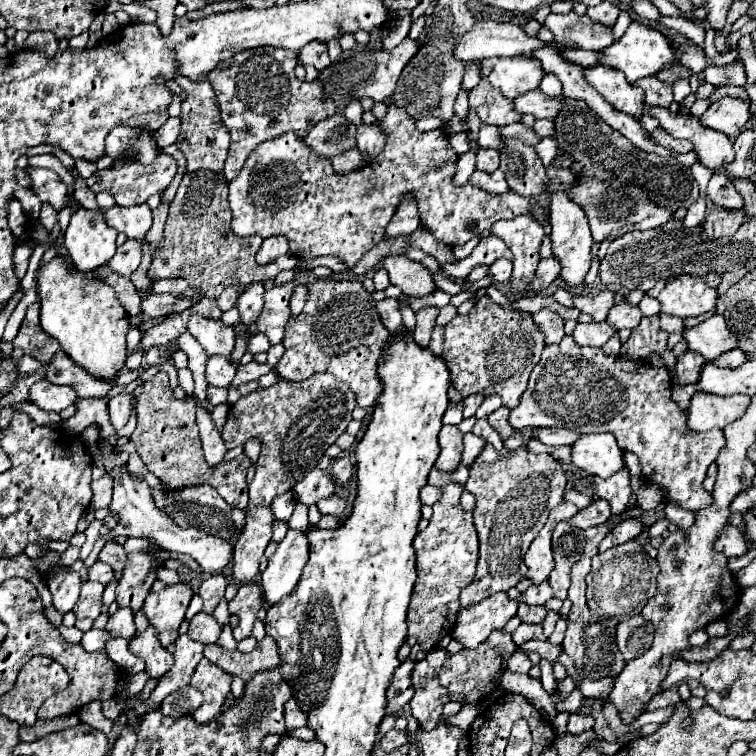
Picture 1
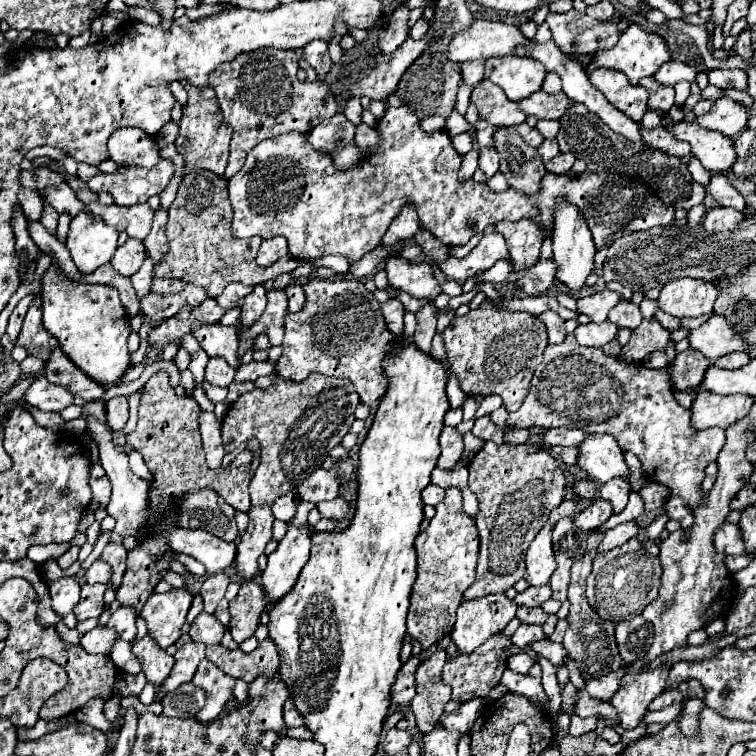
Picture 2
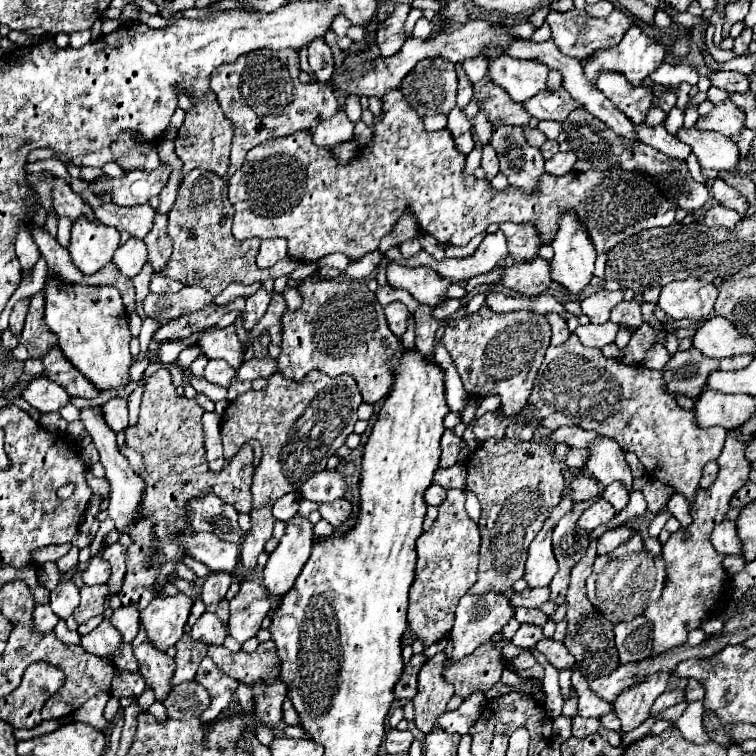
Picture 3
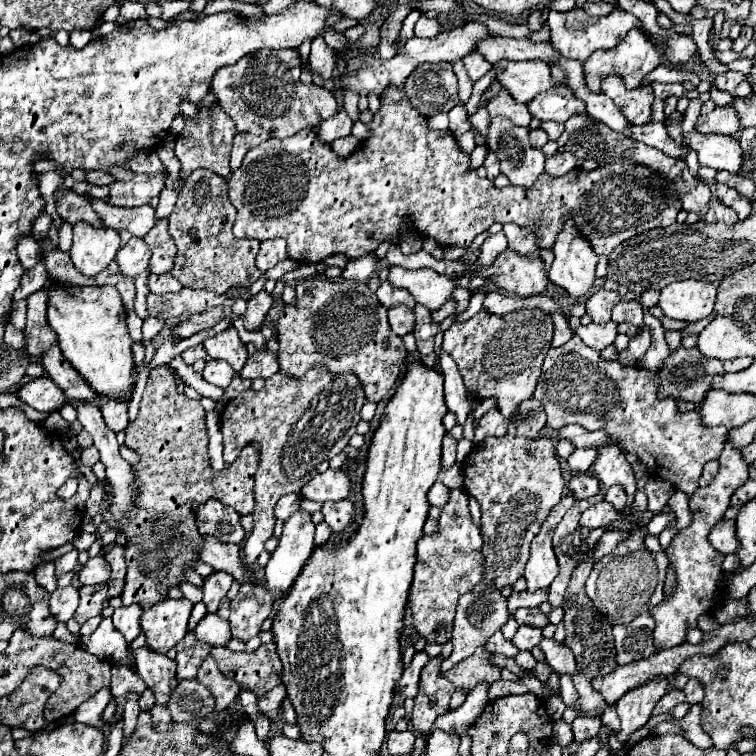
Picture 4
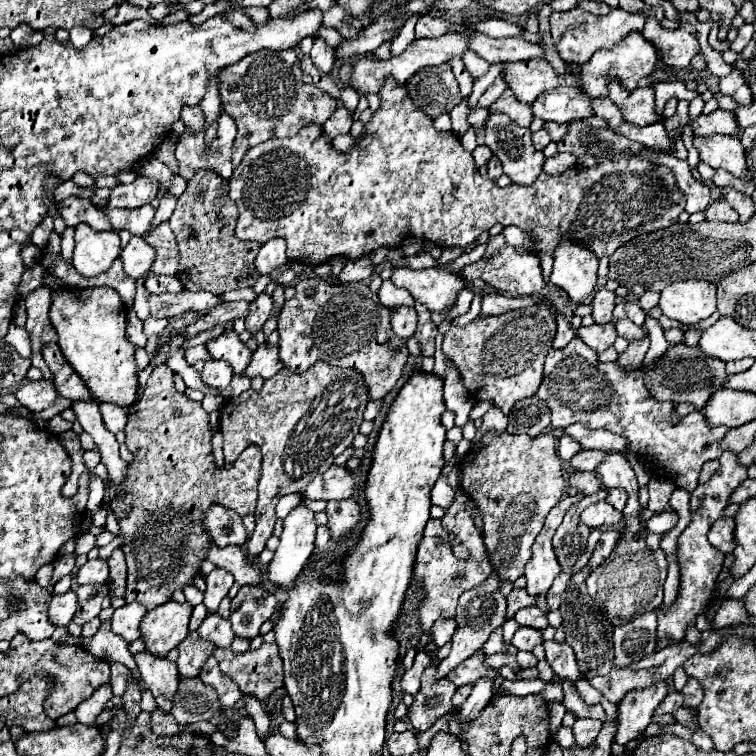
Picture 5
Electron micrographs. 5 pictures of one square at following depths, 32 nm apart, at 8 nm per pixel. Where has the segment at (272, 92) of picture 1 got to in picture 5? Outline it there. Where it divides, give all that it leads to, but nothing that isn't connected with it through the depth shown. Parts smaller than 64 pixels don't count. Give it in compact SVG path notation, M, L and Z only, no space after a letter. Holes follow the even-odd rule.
M260 50L244 60L220 70L220 98L226 112L236 120L238 138L234 142L232 164L238 166L244 154L270 138L288 138L298 134L310 122L324 124L336 110L336 100L314 84L302 82L300 60L294 50Z

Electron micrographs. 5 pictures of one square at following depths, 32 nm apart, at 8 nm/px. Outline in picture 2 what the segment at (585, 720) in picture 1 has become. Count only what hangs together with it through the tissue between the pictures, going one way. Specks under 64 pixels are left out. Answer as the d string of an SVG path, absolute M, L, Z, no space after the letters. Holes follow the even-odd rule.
M572 716L570 722L570 734L572 736L584 736L586 732L594 732L598 724L598 718L580 718L580 716Z

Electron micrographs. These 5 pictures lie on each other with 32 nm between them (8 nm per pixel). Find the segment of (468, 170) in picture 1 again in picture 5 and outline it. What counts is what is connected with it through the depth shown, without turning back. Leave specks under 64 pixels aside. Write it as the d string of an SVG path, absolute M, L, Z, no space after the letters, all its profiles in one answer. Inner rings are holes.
M480 144L472 154L474 154L474 160L476 160L476 166L478 166L478 168L480 168L480 166L484 166L484 164L494 156L494 154L492 154L492 150L490 150L486 144Z

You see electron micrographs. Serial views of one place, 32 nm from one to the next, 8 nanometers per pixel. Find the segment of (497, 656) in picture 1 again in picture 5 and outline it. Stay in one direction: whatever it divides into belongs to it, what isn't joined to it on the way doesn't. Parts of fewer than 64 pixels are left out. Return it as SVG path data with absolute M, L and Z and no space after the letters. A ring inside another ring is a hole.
M478 650L474 656L464 660L458 668L454 668L448 674L448 680L452 680L456 686L462 686L462 684L476 684L476 680L482 676L494 678L498 672L494 668L484 666L484 658L486 658L486 654L482 650Z

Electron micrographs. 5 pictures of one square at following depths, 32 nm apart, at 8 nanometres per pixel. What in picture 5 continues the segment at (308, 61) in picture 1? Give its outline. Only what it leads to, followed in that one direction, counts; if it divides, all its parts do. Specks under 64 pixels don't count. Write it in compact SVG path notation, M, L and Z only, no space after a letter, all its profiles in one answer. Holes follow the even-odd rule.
M316 38L314 40L310 58L314 60L316 68L320 68L324 74L330 74L332 72L332 68L334 68L334 48L328 46L322 38Z

